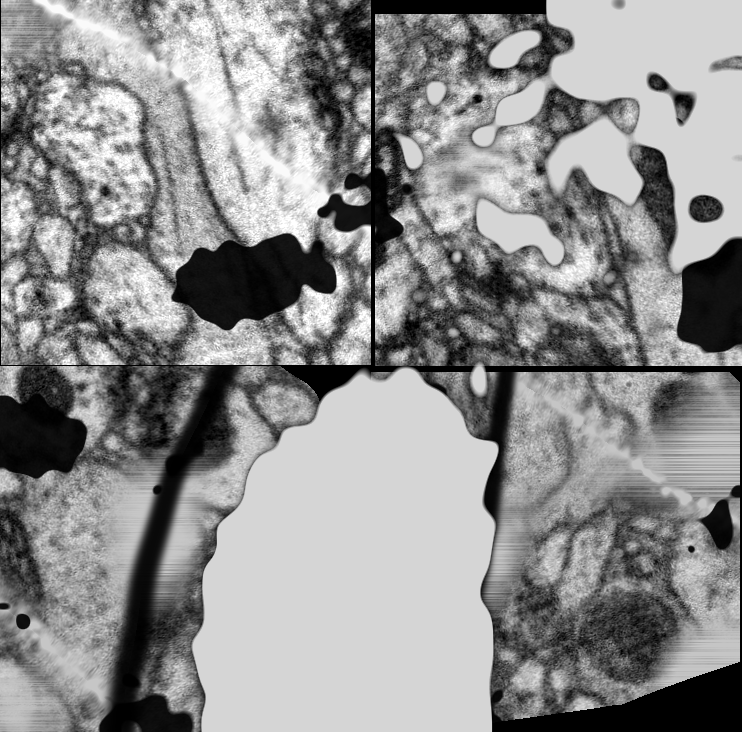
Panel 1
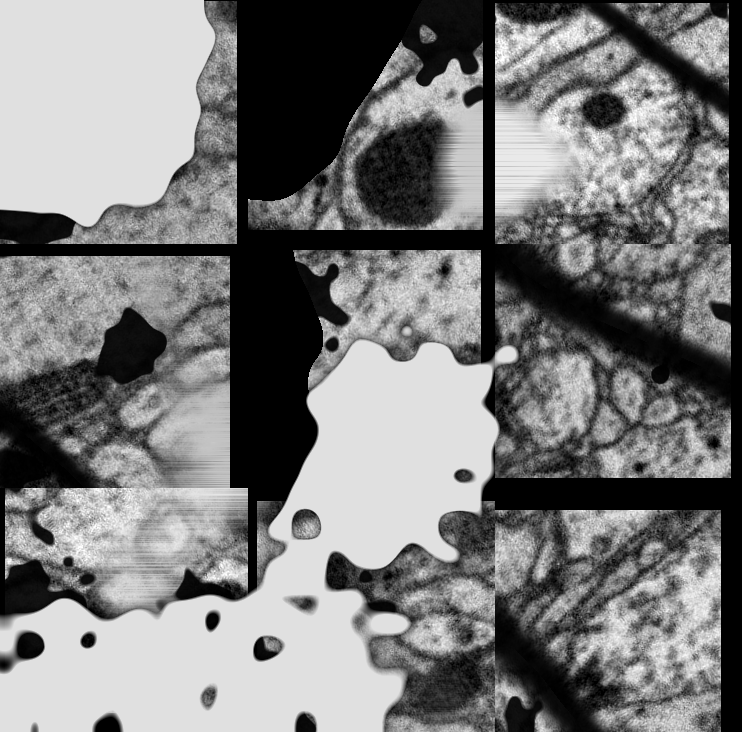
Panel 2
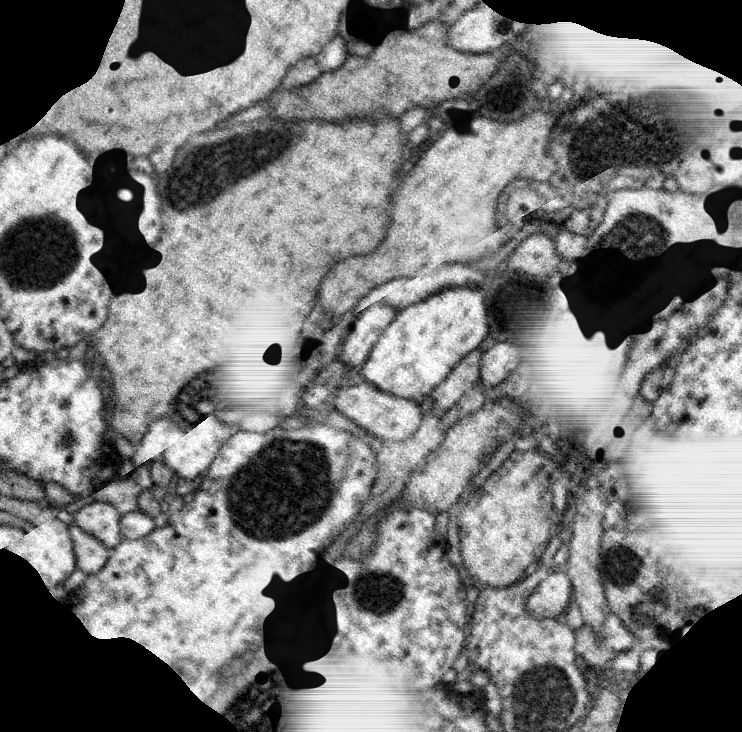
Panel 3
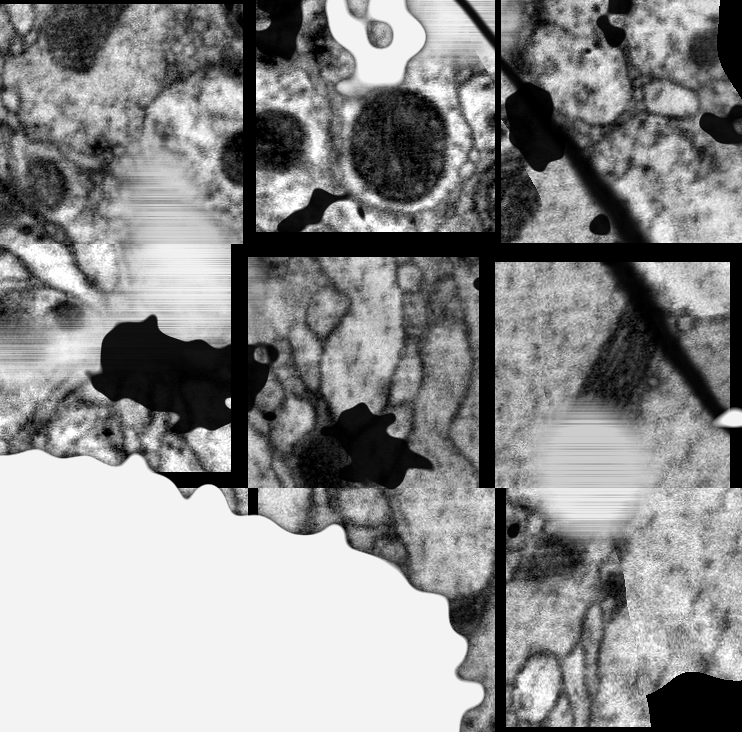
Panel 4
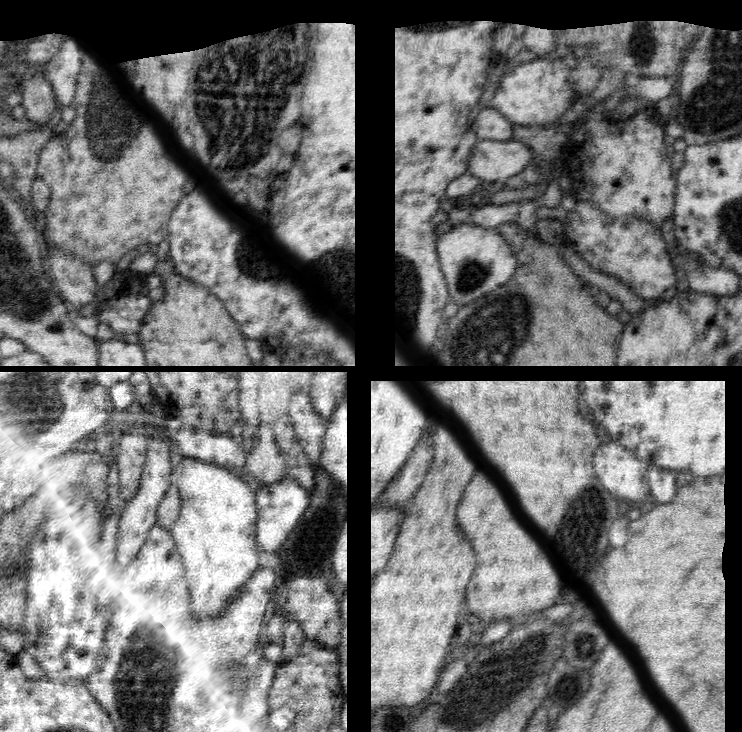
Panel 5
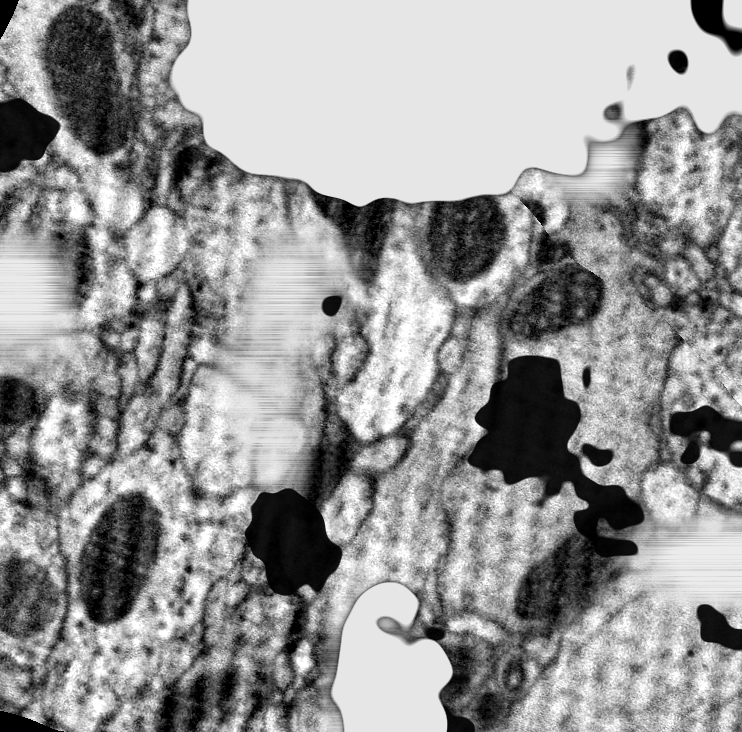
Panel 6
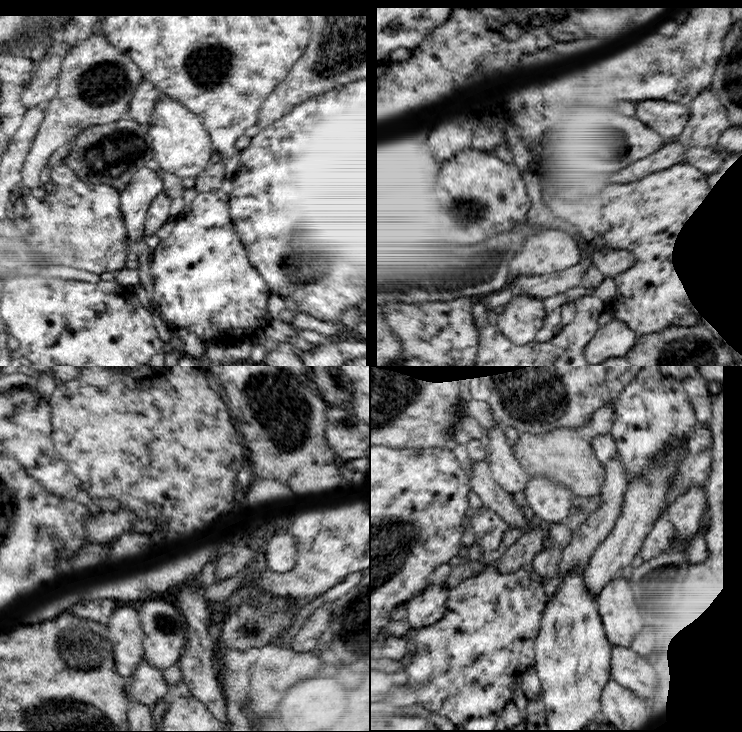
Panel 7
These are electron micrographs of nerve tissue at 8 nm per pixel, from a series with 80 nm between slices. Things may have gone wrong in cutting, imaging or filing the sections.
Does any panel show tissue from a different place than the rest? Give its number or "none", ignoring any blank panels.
7

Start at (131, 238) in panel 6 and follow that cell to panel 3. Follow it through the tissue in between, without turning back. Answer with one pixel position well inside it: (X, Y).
(551, 596)

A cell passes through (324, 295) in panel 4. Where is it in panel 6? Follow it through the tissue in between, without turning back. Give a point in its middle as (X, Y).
(350, 353)

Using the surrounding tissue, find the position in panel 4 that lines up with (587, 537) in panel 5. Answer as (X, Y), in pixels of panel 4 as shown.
(633, 360)

